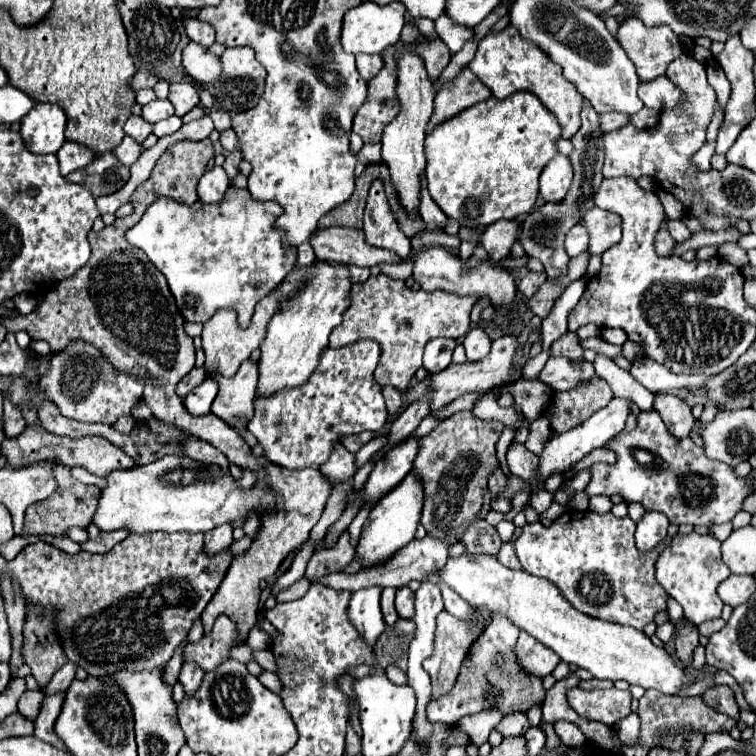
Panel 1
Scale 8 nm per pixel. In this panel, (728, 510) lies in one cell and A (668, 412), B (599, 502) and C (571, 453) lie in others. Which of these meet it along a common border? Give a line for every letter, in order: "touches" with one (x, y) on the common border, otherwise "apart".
A: touches (667, 427)
B: touches (600, 494)
C: touches (612, 437)

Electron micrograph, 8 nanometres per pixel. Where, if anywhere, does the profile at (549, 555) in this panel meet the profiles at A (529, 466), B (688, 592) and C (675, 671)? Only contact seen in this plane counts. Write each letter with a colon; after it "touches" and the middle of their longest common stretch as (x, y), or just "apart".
A: apart
B: touches (654, 569)
C: touches (576, 608)

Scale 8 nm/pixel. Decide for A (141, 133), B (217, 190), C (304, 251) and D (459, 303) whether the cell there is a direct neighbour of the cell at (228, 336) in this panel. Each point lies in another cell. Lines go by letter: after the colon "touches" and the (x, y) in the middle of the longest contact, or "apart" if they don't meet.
A: apart
B: apart
C: touches (303, 267)
D: apart

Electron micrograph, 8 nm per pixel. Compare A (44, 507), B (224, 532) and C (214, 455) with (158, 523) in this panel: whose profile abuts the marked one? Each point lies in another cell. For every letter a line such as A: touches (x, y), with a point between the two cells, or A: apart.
A: touches (95, 507)
B: touches (219, 525)
C: touches (207, 464)

